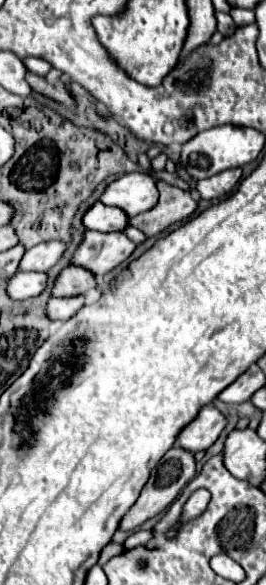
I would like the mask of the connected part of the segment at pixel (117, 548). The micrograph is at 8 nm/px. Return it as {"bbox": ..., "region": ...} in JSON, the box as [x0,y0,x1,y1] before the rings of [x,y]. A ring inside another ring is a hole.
{"bbox":[98,543,124,565],"region":[[[108,543],[104,549],[102,549],[102,553],[100,553],[100,559],[98,559],[98,563],[100,565],[106,565],[106,561],[108,559],[112,559],[114,555],[120,555],[124,551],[124,545],[122,543]]]}

